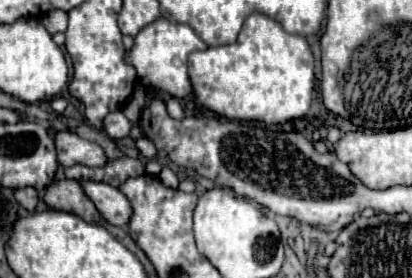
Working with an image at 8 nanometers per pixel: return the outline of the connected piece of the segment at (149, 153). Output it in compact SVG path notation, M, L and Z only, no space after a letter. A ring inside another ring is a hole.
M140 138L135 141L136 147L143 156L151 159L156 156L157 150L154 144L148 138Z

